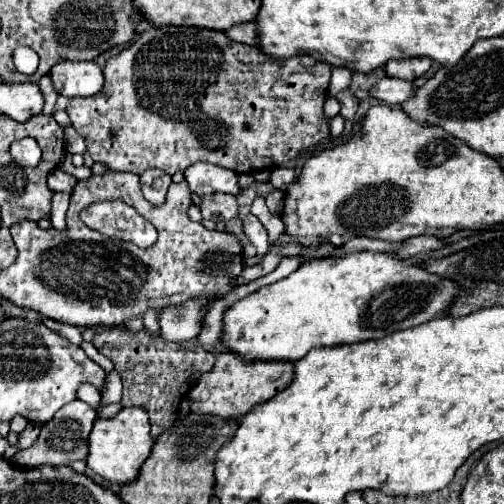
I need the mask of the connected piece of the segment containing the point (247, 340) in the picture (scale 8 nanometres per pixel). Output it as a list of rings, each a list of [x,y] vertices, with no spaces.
[[[361,250],[361,252],[353,252],[353,254],[345,254],[341,258],[319,258],[319,260],[309,260],[309,262],[303,262],[299,266],[297,272],[289,274],[287,278],[271,284],[271,286],[263,286],[259,288],[257,292],[245,296],[243,300],[235,302],[229,310],[225,310],[225,316],[223,316],[223,344],[231,350],[231,352],[237,352],[241,354],[243,358],[249,358],[249,360],[301,360],[311,348],[319,348],[319,346],[337,346],[337,344],[351,344],[351,342],[363,342],[363,340],[375,340],[375,338],[383,338],[385,334],[391,334],[391,332],[399,332],[399,330],[407,330],[407,328],[413,328],[413,326],[419,326],[419,324],[425,324],[427,320],[433,320],[435,316],[443,316],[447,314],[447,310],[451,308],[453,300],[457,298],[461,286],[449,278],[443,278],[443,276],[437,276],[437,274],[431,274],[431,272],[425,272],[423,266],[417,266],[417,264],[407,264],[403,262],[397,254],[393,252],[369,252],[369,250]]]

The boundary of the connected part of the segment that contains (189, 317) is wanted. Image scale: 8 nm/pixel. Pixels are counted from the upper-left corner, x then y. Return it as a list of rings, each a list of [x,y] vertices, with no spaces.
[[[191,300],[179,308],[167,308],[159,316],[161,338],[175,344],[187,344],[197,338],[201,324],[199,314],[203,312],[205,300]]]

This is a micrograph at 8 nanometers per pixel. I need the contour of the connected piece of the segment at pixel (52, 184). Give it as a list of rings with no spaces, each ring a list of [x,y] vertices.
[[[57,168],[57,170],[53,170],[49,174],[47,182],[49,182],[49,188],[53,192],[71,192],[75,188],[75,184],[77,184],[77,178],[67,174],[67,172],[63,172],[61,168]]]

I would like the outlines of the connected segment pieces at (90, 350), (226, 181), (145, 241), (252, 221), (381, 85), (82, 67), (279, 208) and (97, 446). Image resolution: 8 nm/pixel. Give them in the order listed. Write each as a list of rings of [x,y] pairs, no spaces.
[[[83,342],[83,344],[81,344],[81,348],[83,348],[83,350],[85,350],[85,354],[87,354],[93,362],[97,362],[105,372],[111,372],[111,370],[113,370],[113,364],[111,364],[103,354],[99,354],[99,350],[95,350],[95,348],[93,348],[93,344]]]
[[[207,162],[191,164],[185,170],[185,180],[187,180],[191,192],[195,192],[199,196],[207,196],[207,194],[215,194],[215,192],[227,192],[227,194],[241,192],[237,174],[233,170],[213,166]]]
[[[119,200],[101,202],[85,208],[81,214],[81,220],[89,228],[109,238],[133,242],[139,248],[153,246],[159,236],[153,224],[149,224],[141,214],[137,214],[135,208]]]
[[[249,214],[249,216],[243,220],[243,230],[245,230],[247,238],[251,240],[251,244],[255,244],[259,256],[263,256],[263,254],[267,252],[269,242],[267,242],[267,230],[265,230],[265,226],[259,222],[259,218],[253,216],[253,214]]]
[[[385,76],[372,87],[370,93],[380,102],[392,106],[407,102],[407,98],[413,98],[415,92],[417,92],[417,88],[411,80]]]
[[[95,60],[91,62],[57,62],[51,68],[51,80],[59,94],[73,96],[93,96],[103,86],[103,70]]]
[[[275,190],[267,196],[267,208],[273,216],[281,216],[283,214],[283,198],[285,198],[285,192],[281,190]]]
[[[123,408],[115,418],[97,418],[89,436],[87,466],[115,486],[125,486],[139,476],[145,458],[151,454],[155,438],[151,438],[149,416],[143,408]]]

